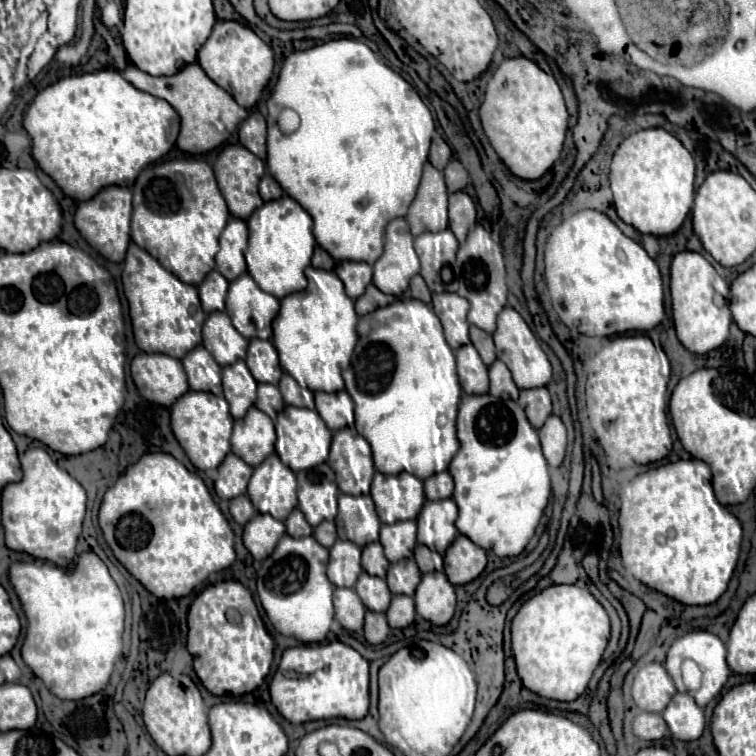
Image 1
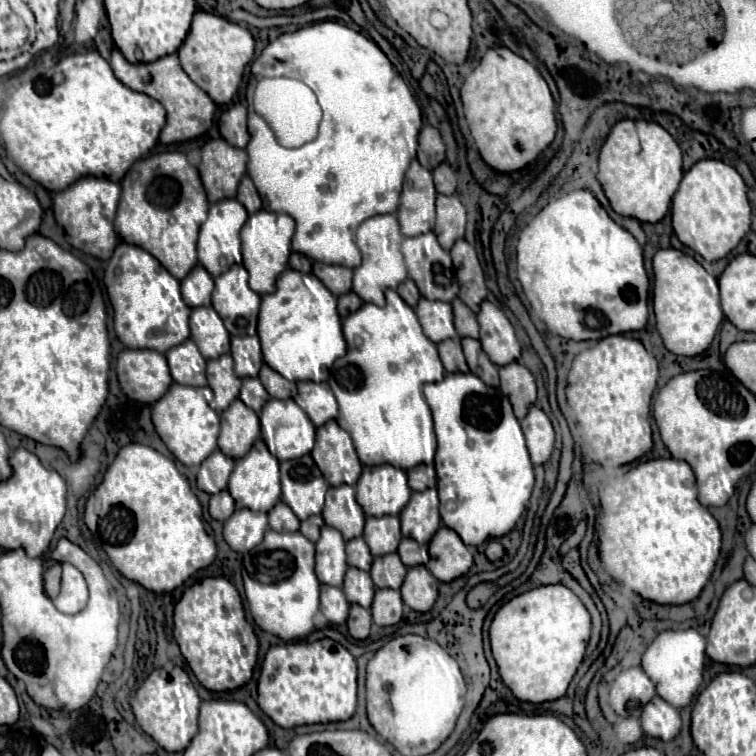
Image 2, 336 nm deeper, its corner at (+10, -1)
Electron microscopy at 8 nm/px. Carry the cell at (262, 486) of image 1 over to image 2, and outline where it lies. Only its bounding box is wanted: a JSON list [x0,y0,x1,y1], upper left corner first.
[228,440,280,512]

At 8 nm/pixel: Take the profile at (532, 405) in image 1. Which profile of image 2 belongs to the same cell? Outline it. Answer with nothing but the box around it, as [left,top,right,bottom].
[498,362,536,420]

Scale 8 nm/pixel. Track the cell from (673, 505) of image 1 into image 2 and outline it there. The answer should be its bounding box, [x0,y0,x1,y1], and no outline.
[598,458,720,604]

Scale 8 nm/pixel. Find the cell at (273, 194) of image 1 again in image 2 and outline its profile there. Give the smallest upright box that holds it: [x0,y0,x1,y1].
[236,176,262,214]

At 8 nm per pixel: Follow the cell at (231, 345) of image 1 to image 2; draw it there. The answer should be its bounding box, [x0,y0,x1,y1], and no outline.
[190,306,230,360]

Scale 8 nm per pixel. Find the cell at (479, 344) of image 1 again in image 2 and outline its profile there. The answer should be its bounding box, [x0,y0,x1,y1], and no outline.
[452,298,478,338]

